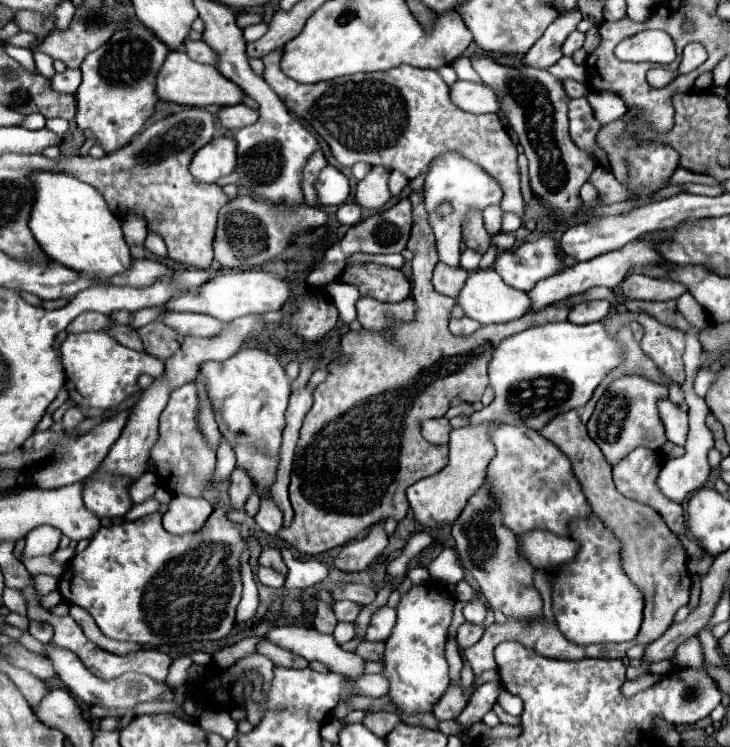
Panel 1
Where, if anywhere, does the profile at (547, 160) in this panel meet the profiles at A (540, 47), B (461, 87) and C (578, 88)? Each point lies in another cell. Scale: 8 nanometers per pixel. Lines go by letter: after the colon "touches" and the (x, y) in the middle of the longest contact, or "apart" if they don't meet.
A: touches (533, 66)
B: touches (494, 94)
C: touches (563, 89)

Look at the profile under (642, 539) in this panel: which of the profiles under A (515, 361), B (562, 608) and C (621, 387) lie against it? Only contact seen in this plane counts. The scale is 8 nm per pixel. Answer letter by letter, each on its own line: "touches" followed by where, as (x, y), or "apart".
A: touches (556, 415)
B: touches (624, 571)
C: touches (597, 445)

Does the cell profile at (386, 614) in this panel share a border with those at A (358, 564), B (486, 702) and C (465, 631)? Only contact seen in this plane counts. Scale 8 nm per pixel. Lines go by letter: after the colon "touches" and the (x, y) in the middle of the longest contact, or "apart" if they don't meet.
A: apart
B: apart
C: apart

